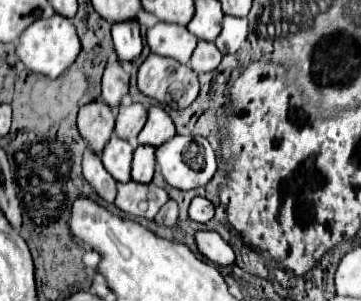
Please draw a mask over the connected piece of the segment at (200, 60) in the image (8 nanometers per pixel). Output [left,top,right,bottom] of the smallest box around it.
[190,41,222,73]

